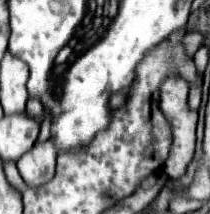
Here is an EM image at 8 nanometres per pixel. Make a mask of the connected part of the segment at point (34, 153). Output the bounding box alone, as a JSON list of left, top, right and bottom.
[17,140,55,186]

